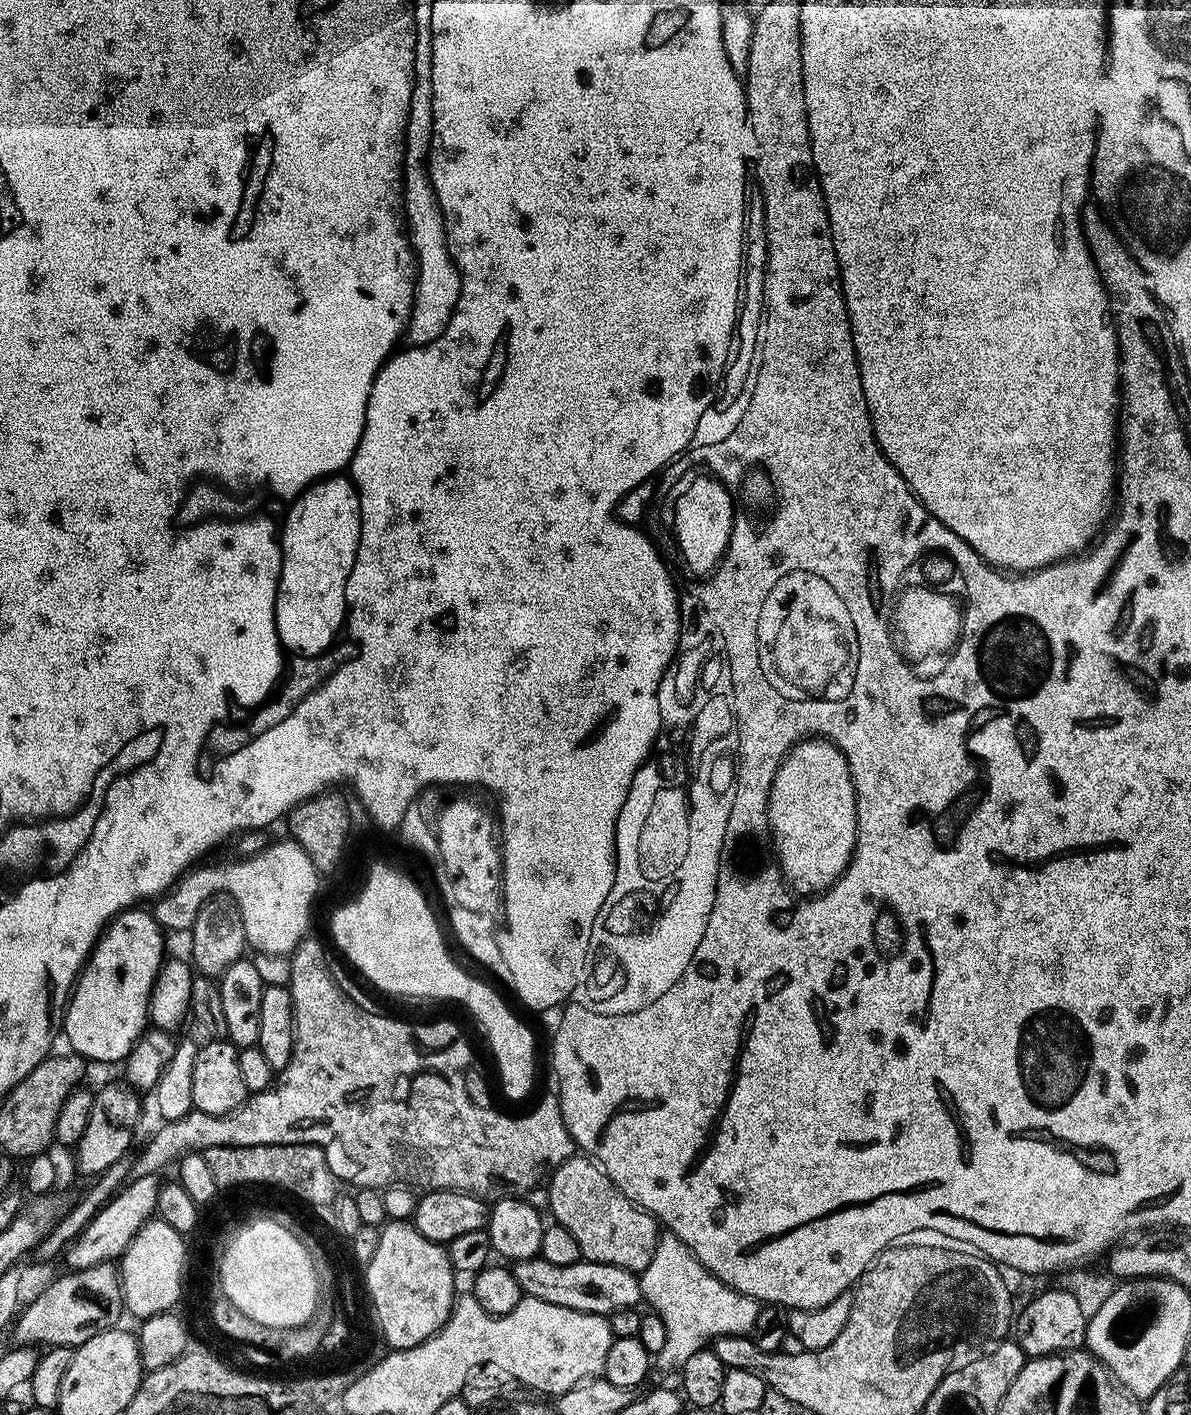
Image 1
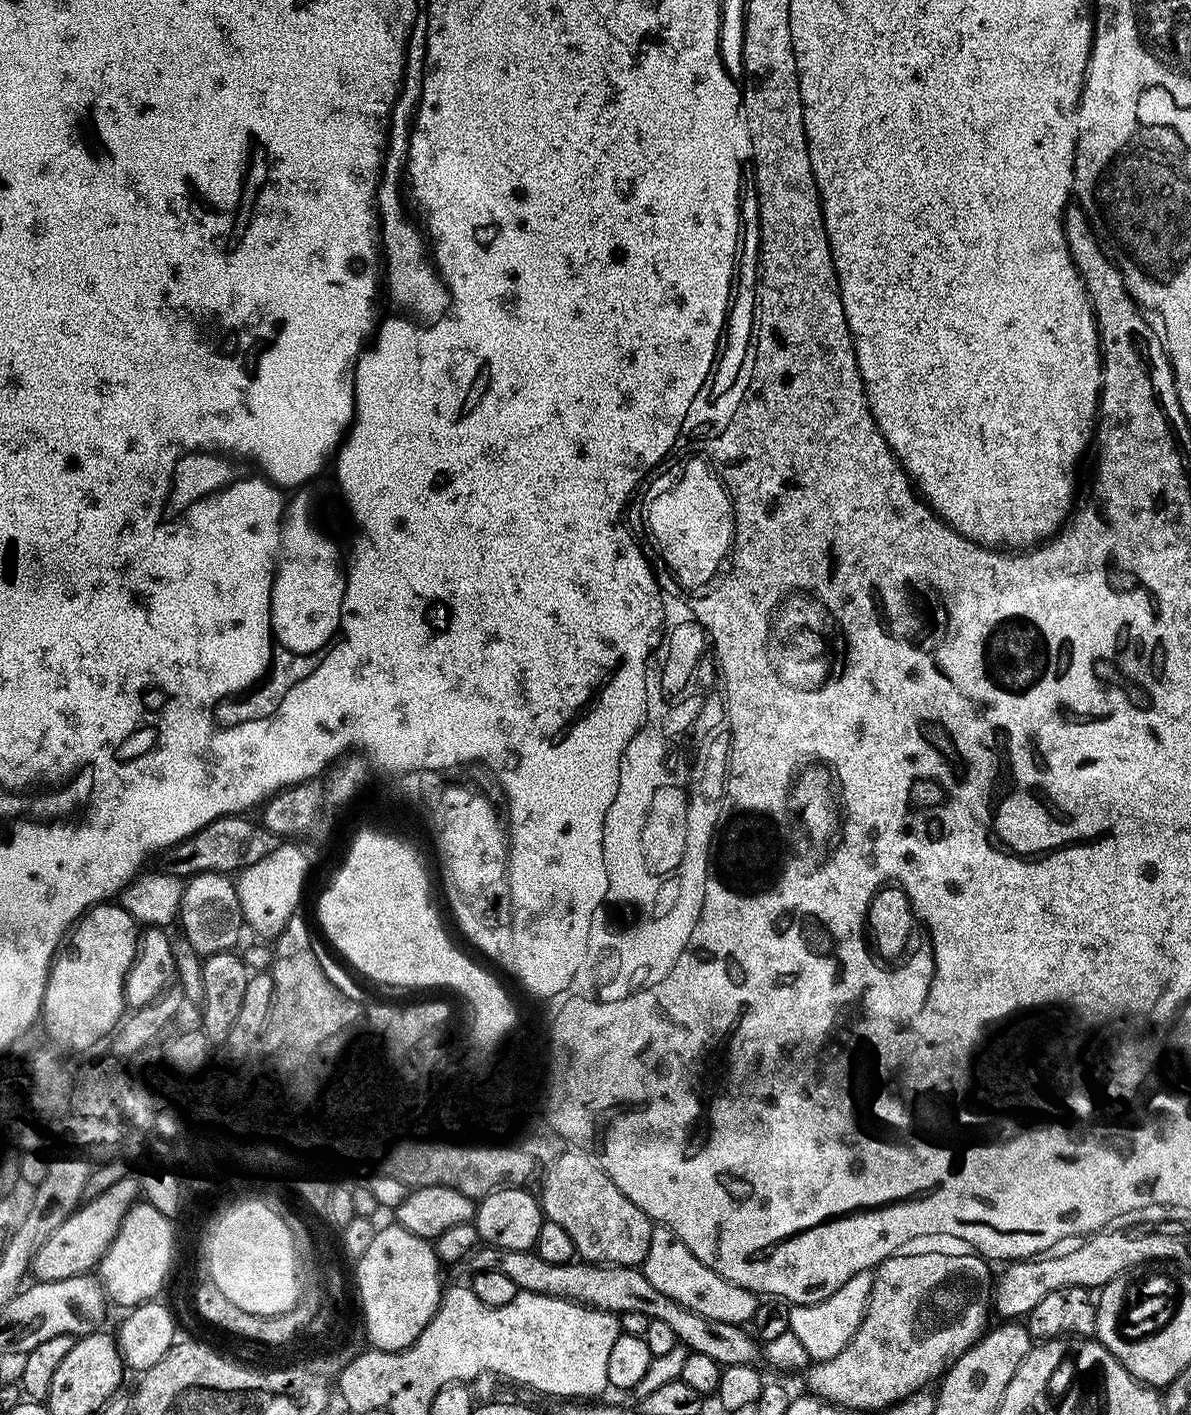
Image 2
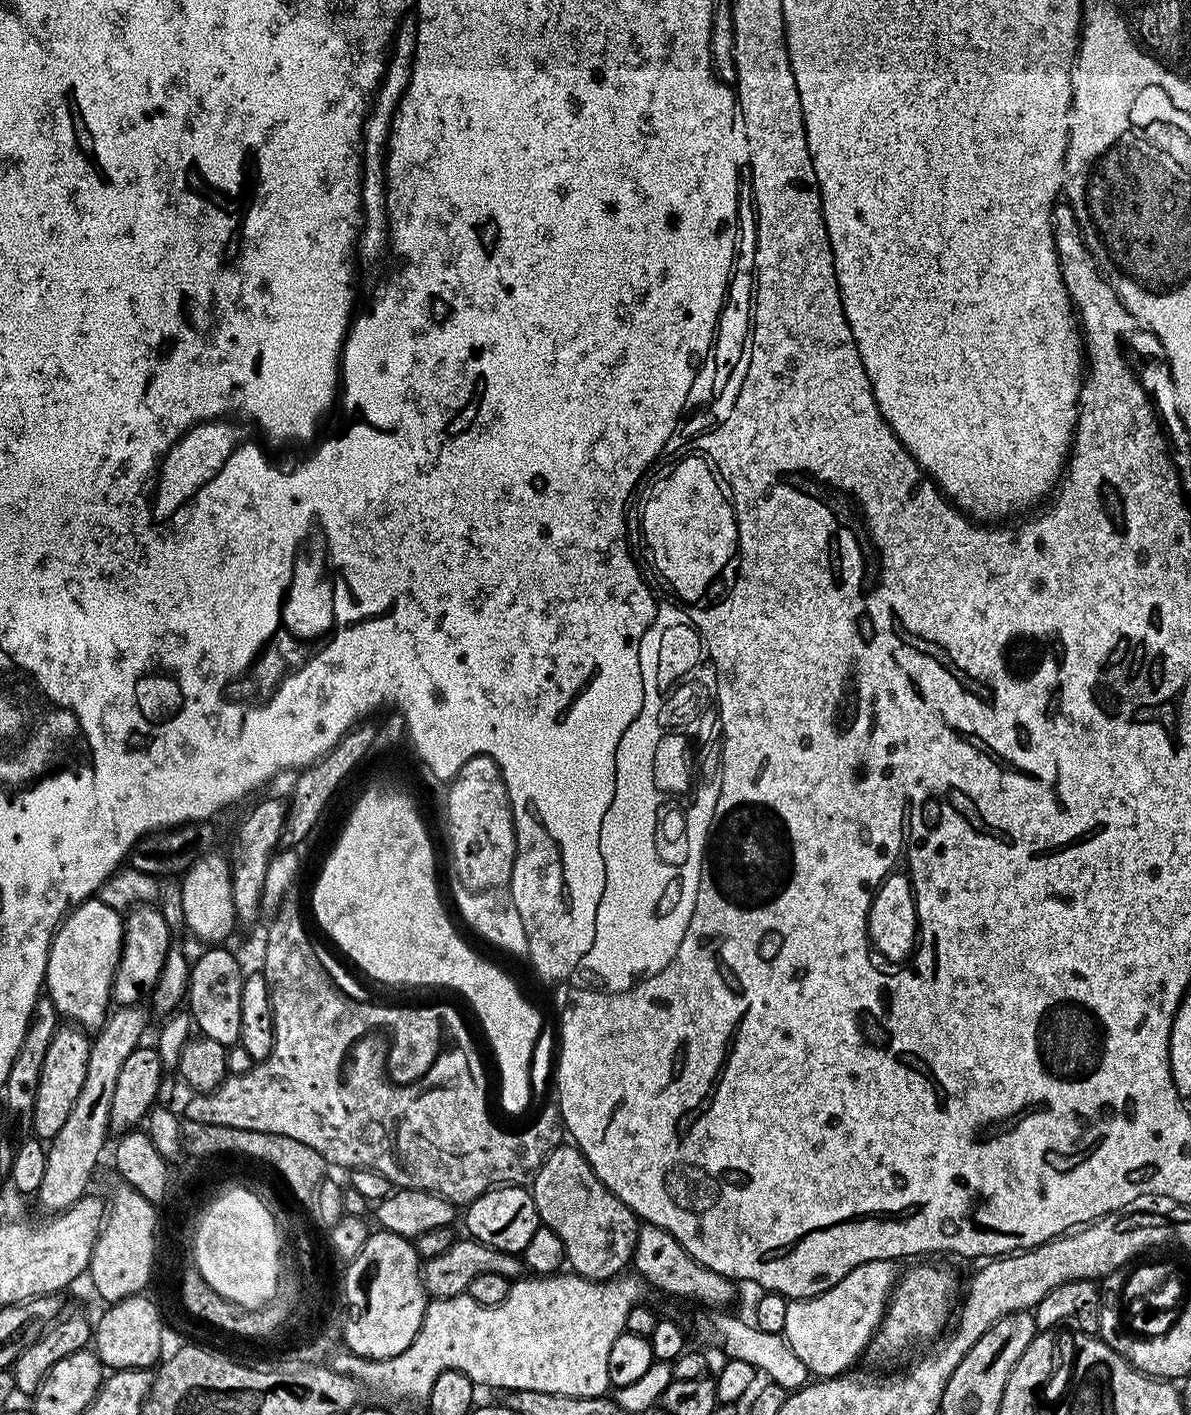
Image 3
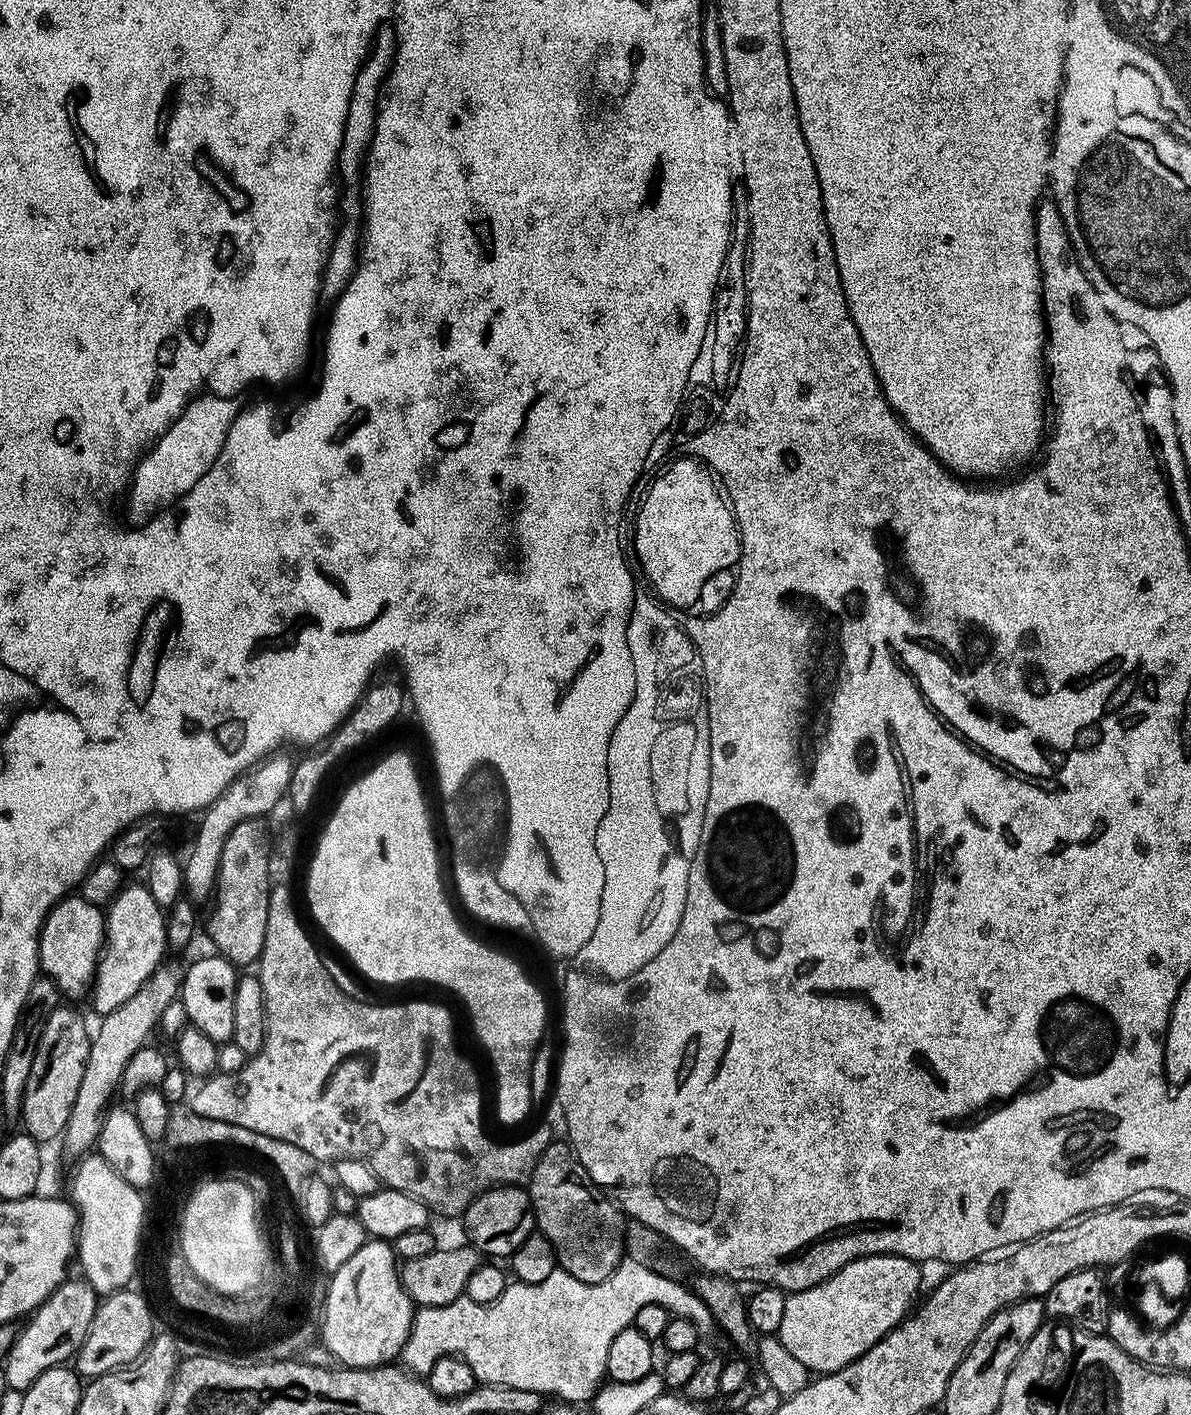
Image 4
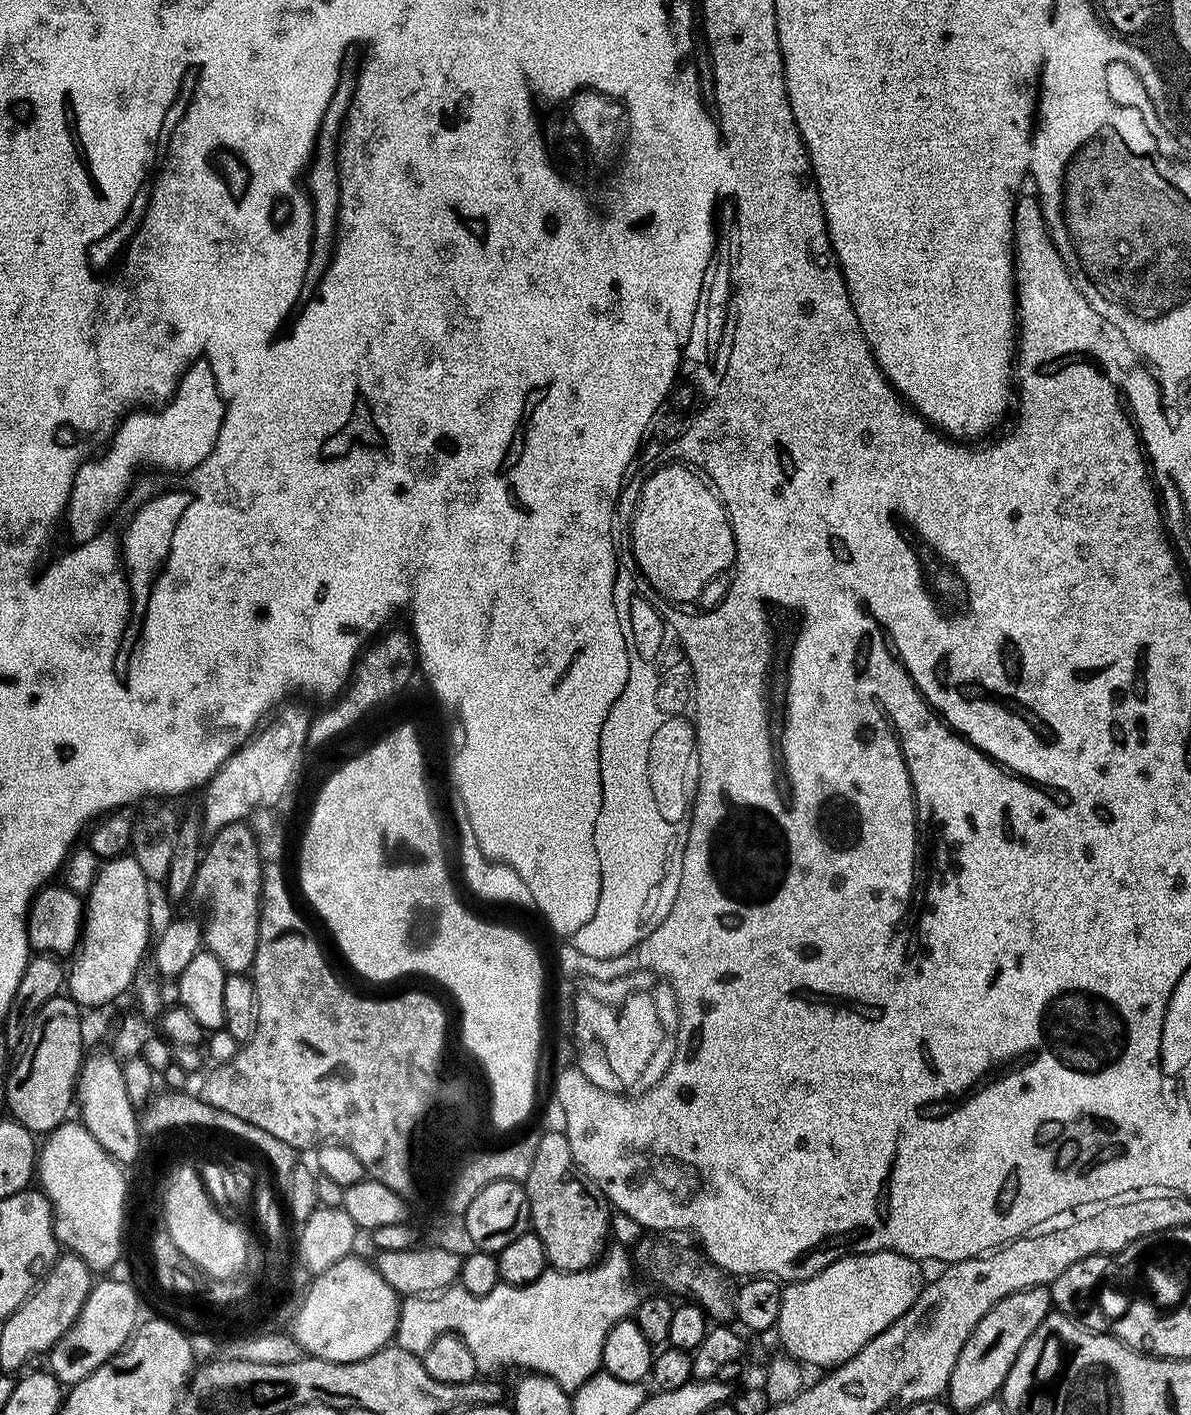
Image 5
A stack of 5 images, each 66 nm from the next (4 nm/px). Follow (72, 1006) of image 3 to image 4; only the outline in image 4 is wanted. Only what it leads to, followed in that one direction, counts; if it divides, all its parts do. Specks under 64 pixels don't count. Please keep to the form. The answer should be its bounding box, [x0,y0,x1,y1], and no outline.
[39,894,104,997]

